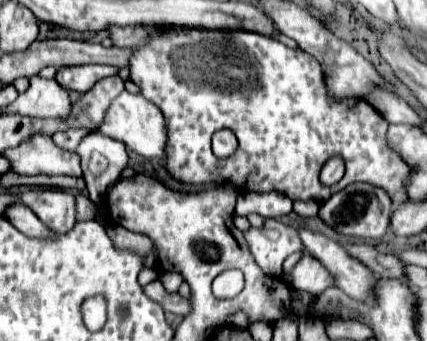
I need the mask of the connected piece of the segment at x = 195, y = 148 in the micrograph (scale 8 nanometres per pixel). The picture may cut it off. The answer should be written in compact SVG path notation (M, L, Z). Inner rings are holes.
M109 26L107 28L113 40L113 46L133 48L129 58L129 76L139 86L141 94L151 100L165 116L167 126L167 154L163 156L167 172L185 184L223 184L231 182L237 190L249 192L277 192L291 200L315 200L325 202L335 192L343 190L353 182L369 182L373 186L383 188L391 198L393 206L401 206L407 202L407 164L387 146L387 120L369 106L363 98L335 98L327 92L325 76L321 66L311 54L303 50L293 50L281 44L279 40L241 30L185 30L179 26L177 30L163 32L157 26ZM219 56L227 66L235 66L243 72L249 68L247 76L237 76L245 88L245 84L253 84L251 92L235 90L223 92L225 76L219 72ZM231 128L239 140L239 146L229 158L215 158L211 150L211 136L221 130ZM331 156L341 156L345 162L345 176L333 184L323 186L319 180L319 172L323 164Z

